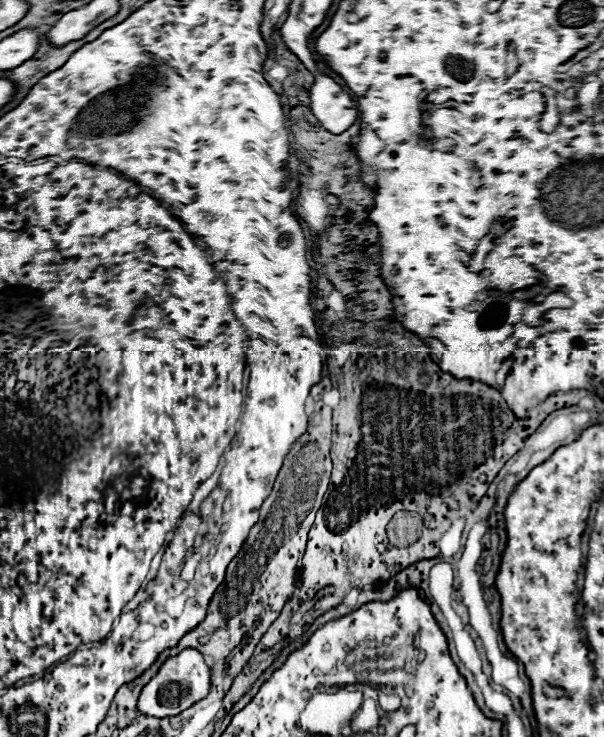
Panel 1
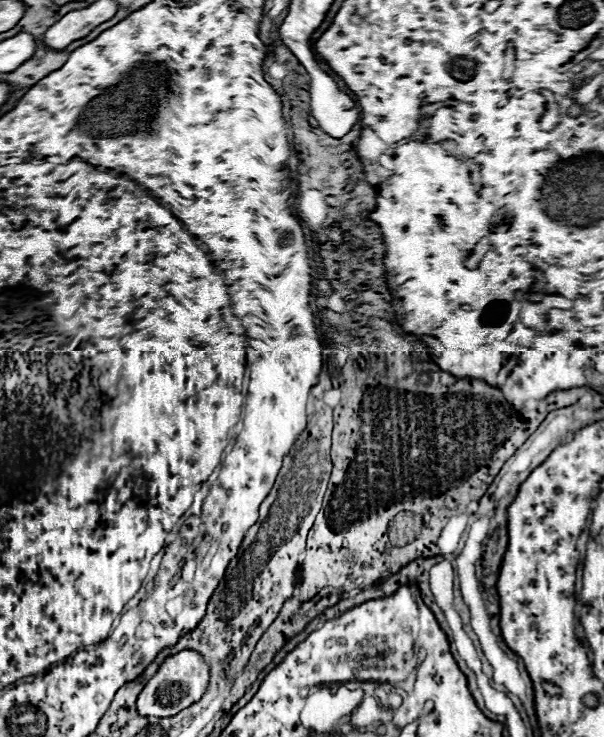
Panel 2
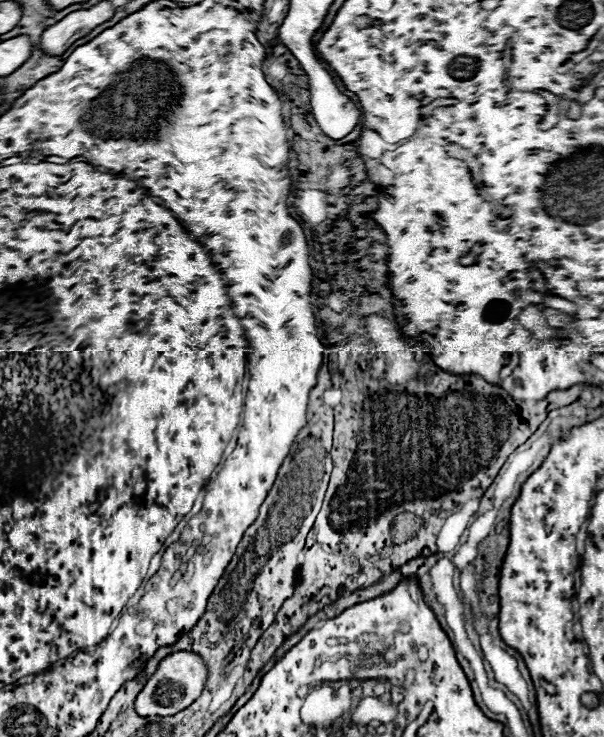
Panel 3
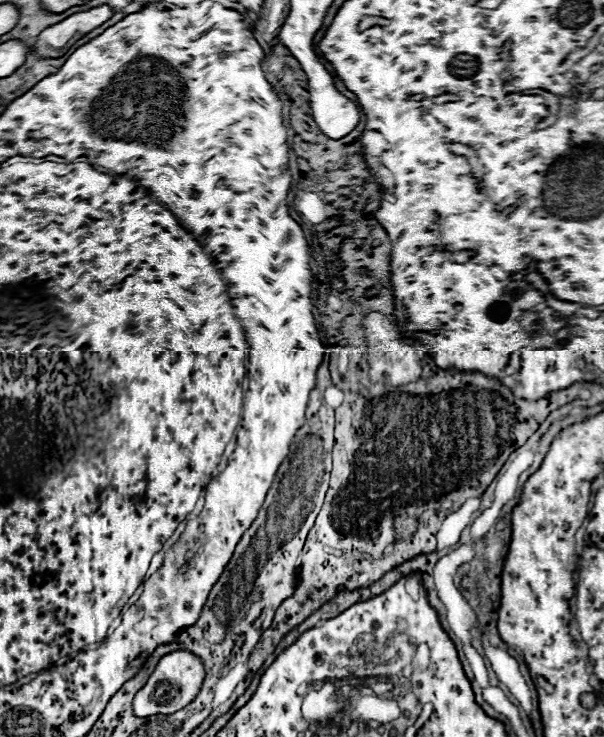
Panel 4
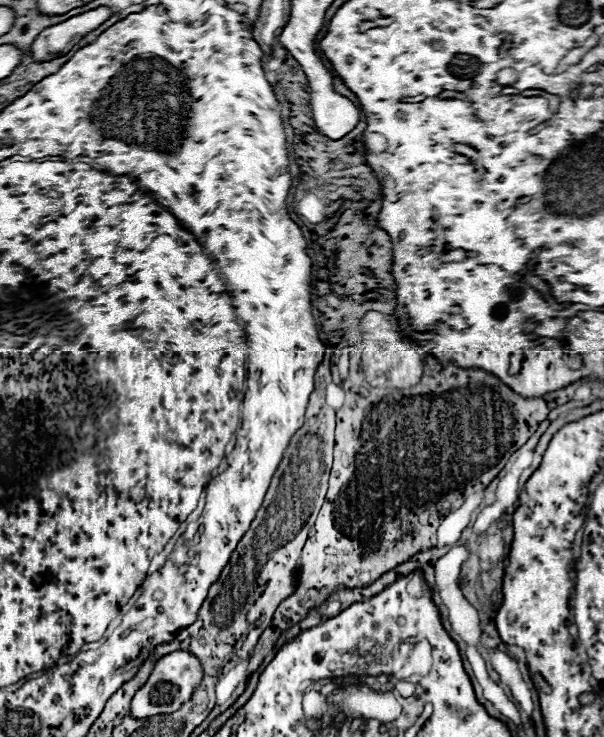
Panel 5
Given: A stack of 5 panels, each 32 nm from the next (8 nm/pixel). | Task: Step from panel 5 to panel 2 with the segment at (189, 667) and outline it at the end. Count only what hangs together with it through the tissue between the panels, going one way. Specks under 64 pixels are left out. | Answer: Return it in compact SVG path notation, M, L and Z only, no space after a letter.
M182 650L174 656L168 656L158 668L158 672L152 676L152 680L140 692L138 702L136 702L138 712L142 716L158 716L158 718L174 716L182 712L184 708L192 706L194 702L198 702L206 694L208 678L210 678L208 664L196 650Z

